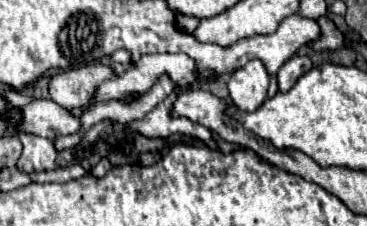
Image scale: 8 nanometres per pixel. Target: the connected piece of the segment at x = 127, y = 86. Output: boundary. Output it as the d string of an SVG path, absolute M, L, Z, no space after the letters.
M146 54L146 56L142 56L138 62L132 62L132 66L130 66L128 70L124 70L122 74L116 74L114 78L104 80L104 82L96 88L96 92L94 92L94 96L92 96L92 100L90 100L88 106L70 108L68 112L78 118L78 116L82 116L86 110L90 110L90 108L96 106L96 104L110 102L110 100L126 100L126 98L132 98L132 96L142 96L142 94L146 94L162 76L168 76L168 78L174 82L176 88L188 88L188 86L192 86L192 84L196 82L198 70L196 70L194 60L192 60L190 56L186 56L186 54Z

